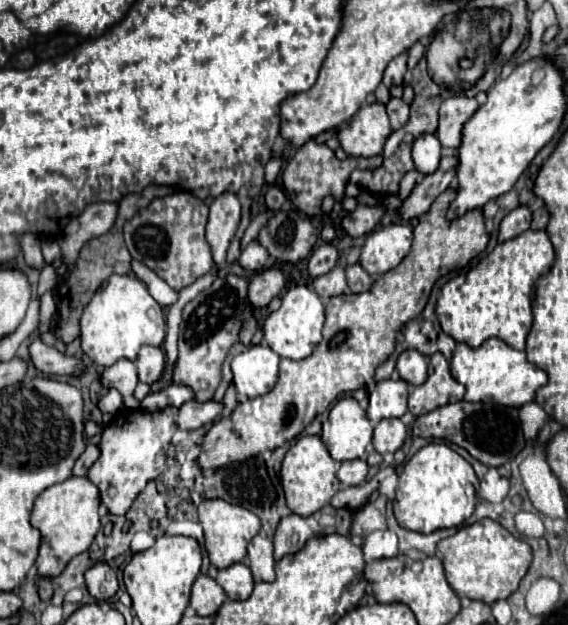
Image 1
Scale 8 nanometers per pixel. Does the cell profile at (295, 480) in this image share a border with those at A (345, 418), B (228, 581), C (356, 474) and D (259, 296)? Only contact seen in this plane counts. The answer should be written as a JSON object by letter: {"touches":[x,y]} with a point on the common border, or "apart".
{"A":{"touches":[328,450]},"B":"apart","C":{"touches":[337,477]},"D":"apart"}

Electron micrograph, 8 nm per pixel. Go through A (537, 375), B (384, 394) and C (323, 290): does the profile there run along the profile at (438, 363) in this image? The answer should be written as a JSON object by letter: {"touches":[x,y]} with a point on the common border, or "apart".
{"A":{"touches":[456,380]},"B":{"touches":[407,398]},"C":"apart"}

